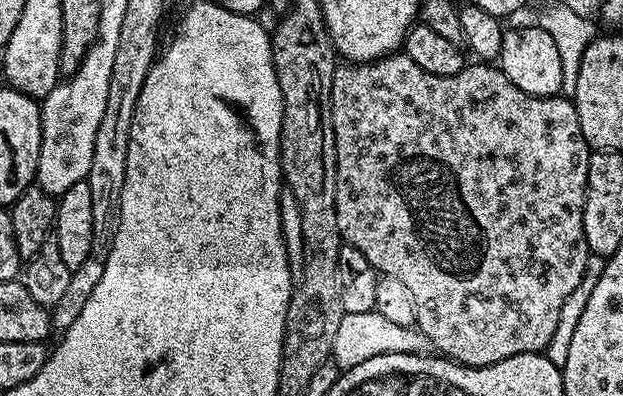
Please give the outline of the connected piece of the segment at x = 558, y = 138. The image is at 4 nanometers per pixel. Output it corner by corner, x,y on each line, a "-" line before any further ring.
402,53
387,56
385,59
374,59
372,63
353,63
343,61
338,64
333,73
333,85
331,86
331,120
333,121
333,141
335,142
335,205
337,207
337,229
346,246
357,249
357,253
365,253
365,261
373,265
380,275
397,277
410,290
413,297
413,309
417,309
415,327
423,334
423,338
440,356
446,357
456,363
462,363
465,367
488,367
497,361
505,361
514,355
521,353
543,353
551,343
557,331
557,321
561,317
561,305
581,285
581,277
587,272
589,252
585,241
585,225
583,224
583,206
587,200
587,178
589,177
589,161
593,154
593,148
587,144
581,133
581,121
577,117
577,109
570,98
563,99
559,95
530,95
525,89
517,89
509,77
499,70
498,66
488,65
483,61
472,62
464,65
461,73
441,77
437,73
425,73
421,65
409,61
409,57

